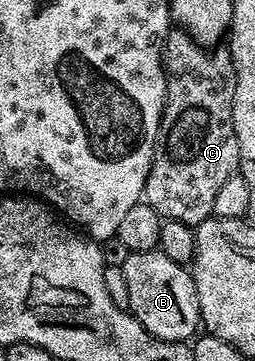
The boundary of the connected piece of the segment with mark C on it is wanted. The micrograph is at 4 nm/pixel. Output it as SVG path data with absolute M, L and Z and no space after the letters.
M171 31L168 32L163 47L163 71L167 74L167 99L163 102L159 140L143 188L143 197L163 219L198 227L202 221L212 216L213 199L217 199L217 191L224 185L225 179L233 176L239 167L237 135L233 131L235 68L226 48L219 47L212 51L198 45L187 33Z

